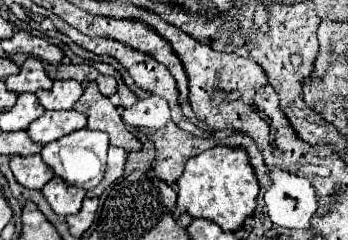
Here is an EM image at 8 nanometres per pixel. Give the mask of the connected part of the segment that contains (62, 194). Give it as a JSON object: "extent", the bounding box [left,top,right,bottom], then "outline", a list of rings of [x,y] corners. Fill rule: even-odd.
{"extent":[42,176,86,216],"outline":[[[54,176],[42,188],[42,194],[44,194],[50,208],[56,214],[68,216],[68,214],[78,214],[80,212],[80,204],[82,204],[82,198],[86,196],[86,190],[82,190],[78,186],[72,186],[72,184],[66,184],[62,178]]]}

